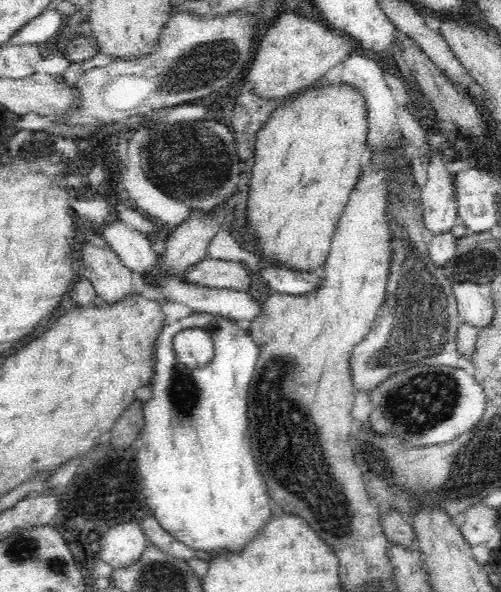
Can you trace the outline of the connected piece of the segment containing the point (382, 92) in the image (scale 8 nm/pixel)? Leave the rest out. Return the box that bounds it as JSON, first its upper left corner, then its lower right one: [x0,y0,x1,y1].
[321,52,396,151]

